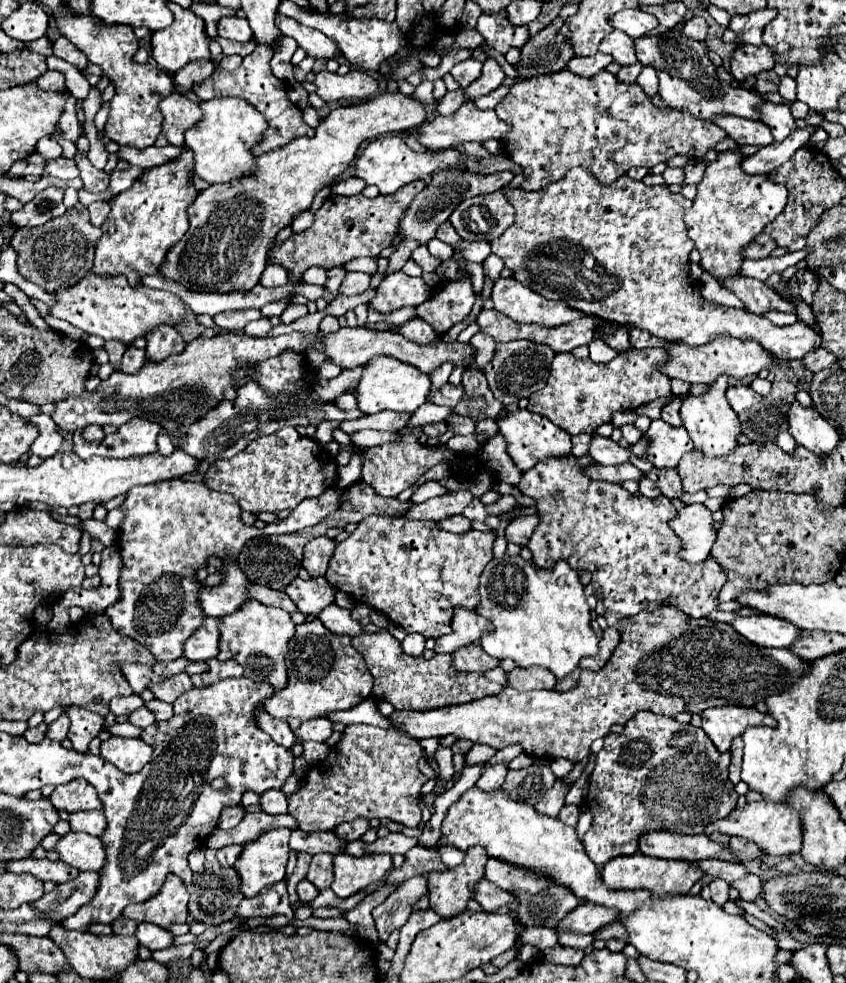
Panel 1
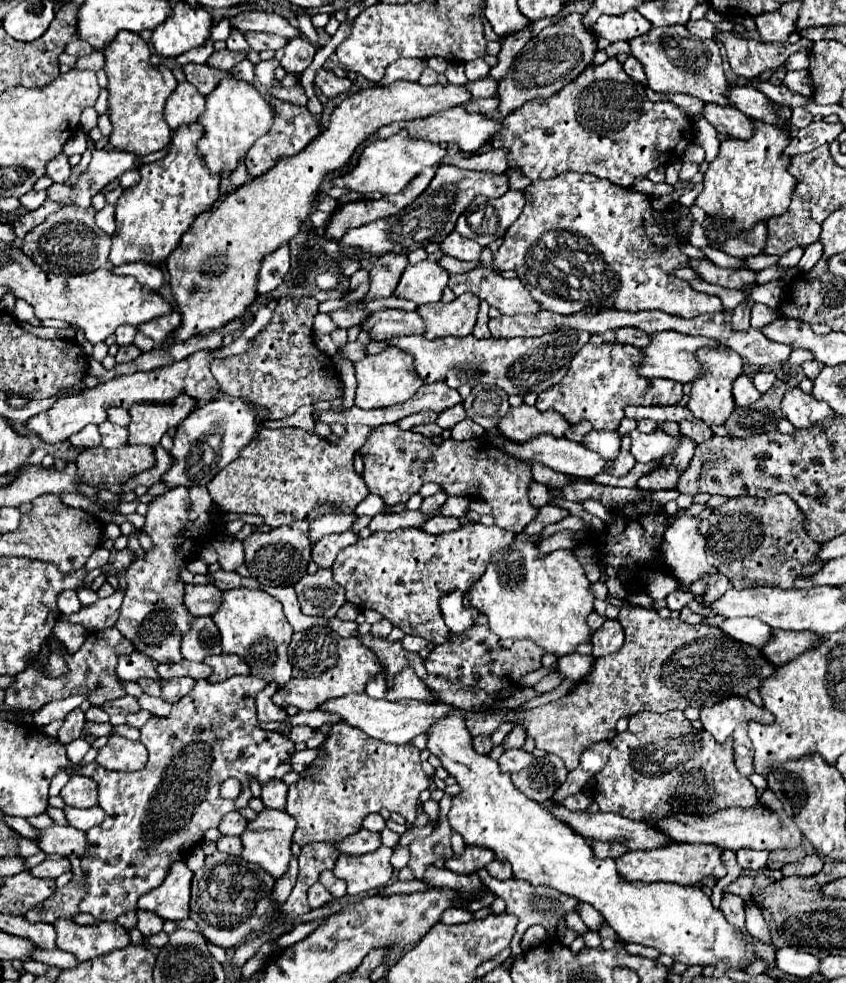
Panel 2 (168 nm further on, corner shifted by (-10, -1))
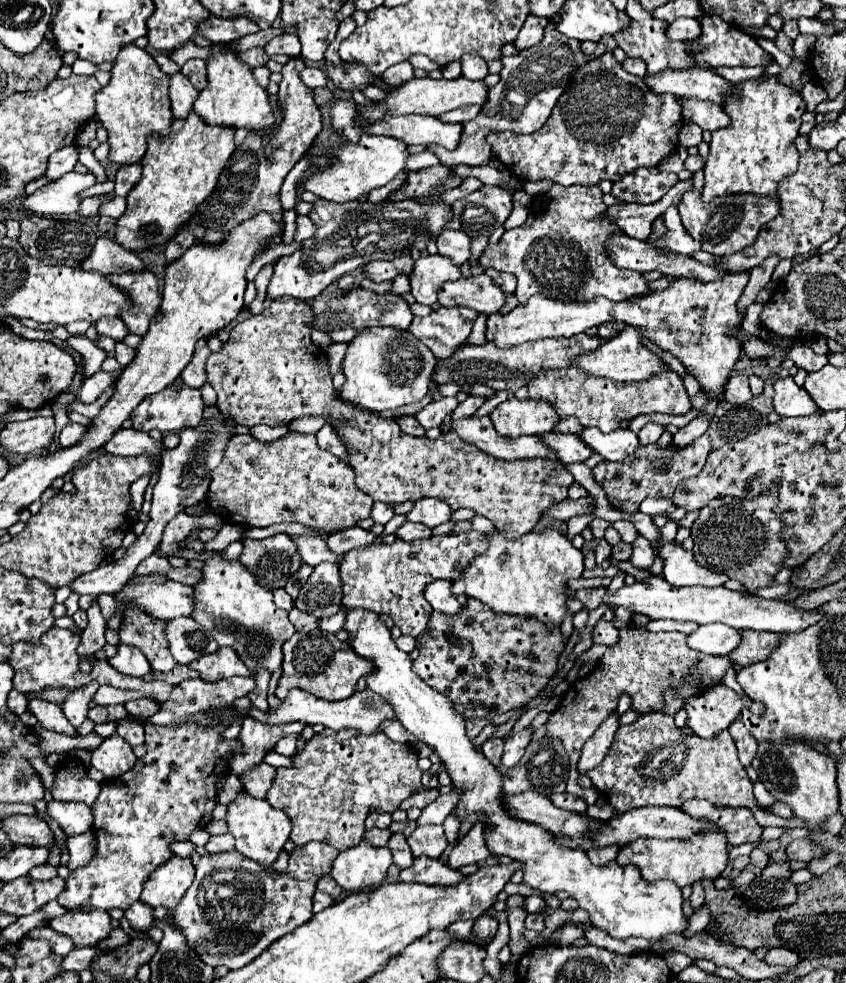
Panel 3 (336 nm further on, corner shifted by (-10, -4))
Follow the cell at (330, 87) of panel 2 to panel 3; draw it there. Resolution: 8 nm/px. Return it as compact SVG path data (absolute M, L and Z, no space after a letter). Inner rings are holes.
M306 67L300 71L300 79L310 87L310 89L316 89L316 87L326 87L328 79L326 79L326 73L320 71L320 69L314 69L314 67Z

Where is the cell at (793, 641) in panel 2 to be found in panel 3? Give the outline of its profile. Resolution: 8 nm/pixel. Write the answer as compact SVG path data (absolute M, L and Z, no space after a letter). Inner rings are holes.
M740 631L742 633L742 645L730 653L730 661L738 667L746 667L758 661L764 661L772 649L778 645L780 635L778 633L768 633L768 631Z

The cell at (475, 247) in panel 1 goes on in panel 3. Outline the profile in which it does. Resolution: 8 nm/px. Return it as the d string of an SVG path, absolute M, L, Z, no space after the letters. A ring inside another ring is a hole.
M444 229L436 239L436 245L438 245L438 253L450 257L456 265L462 265L470 259L470 237L462 231Z

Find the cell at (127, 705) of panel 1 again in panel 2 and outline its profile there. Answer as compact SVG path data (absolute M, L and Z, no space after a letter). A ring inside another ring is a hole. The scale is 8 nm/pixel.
M122 696L122 698L118 698L118 700L110 700L110 702L106 702L102 708L104 708L108 714L124 714L124 716L128 716L128 714L140 710L138 698L134 698L134 696Z

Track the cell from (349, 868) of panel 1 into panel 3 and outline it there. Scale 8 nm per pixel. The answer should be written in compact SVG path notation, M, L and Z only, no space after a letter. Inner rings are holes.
M362 839L356 847L336 857L330 875L344 891L358 893L382 885L390 865L392 853L388 847L374 847Z

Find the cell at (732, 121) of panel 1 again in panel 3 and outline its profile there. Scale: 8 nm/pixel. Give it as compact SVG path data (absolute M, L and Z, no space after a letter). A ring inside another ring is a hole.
M682 97L682 99L678 99L678 103L682 105L682 117L690 119L698 127L702 127L704 131L716 131L716 129L722 129L730 123L730 119L722 111L722 107L714 105L712 101Z

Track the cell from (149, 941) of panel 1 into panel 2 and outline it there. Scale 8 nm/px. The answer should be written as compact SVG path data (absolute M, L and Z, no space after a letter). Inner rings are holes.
M138 910L138 928L144 936L152 936L152 934L158 934L162 932L162 924L164 920L158 918L158 914L150 914L150 912L144 912L144 910Z

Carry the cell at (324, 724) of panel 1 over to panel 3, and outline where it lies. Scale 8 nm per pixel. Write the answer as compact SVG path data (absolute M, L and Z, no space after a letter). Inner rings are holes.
M296 735L282 737L282 739L274 745L274 751L280 753L280 755L288 755L288 757L292 757L292 755L296 753Z

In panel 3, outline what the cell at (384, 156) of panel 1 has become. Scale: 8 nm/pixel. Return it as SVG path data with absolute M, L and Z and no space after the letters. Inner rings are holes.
M364 135L358 143L348 143L338 147L332 153L332 157L334 161L326 169L320 169L318 173L310 175L302 187L322 199L344 203L344 201L358 199L362 193L370 193L372 189L392 181L400 171L404 171L408 151L406 145L394 137Z

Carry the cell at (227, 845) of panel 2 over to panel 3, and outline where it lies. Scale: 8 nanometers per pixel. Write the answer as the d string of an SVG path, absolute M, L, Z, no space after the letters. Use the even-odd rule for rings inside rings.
M230 833L224 835L212 835L208 839L208 843L204 845L204 849L208 853L220 853L220 851L232 851L234 849L234 837L230 837Z

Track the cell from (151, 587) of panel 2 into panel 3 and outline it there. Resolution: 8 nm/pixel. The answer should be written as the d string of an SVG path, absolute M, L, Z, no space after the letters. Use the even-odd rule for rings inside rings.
M132 605L126 607L124 621L120 625L120 641L138 647L150 661L152 671L170 671L176 665L168 649L164 623Z

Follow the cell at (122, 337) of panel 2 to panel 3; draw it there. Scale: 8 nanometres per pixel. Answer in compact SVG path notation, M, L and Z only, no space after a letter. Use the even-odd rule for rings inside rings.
M102 317L102 321L98 321L98 325L94 327L100 335L108 335L116 341L122 341L128 335L128 329L120 317Z

